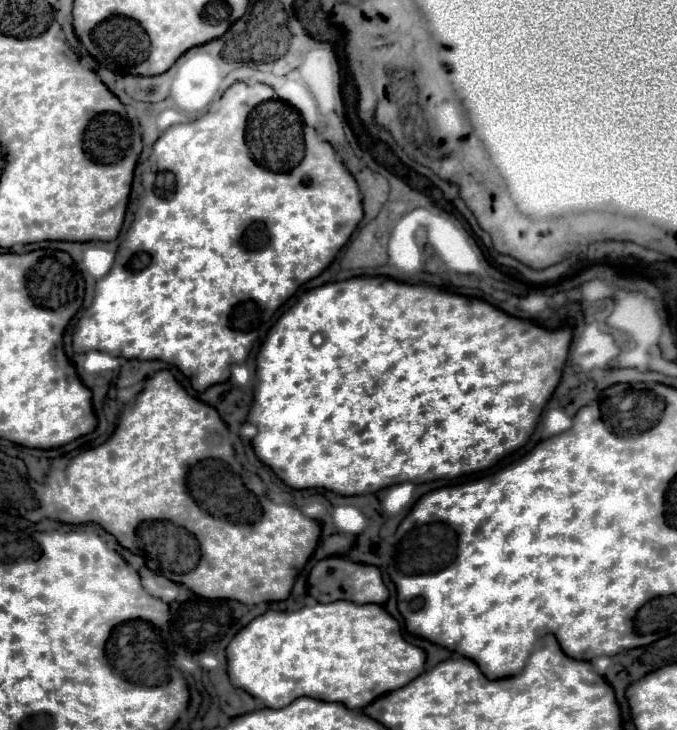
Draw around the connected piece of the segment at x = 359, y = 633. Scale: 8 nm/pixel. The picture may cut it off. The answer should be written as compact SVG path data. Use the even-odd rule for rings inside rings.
M349 600L305 606L295 612L267 610L231 638L225 654L231 684L261 700L267 708L283 708L299 696L309 696L323 702L339 702L349 710L363 710L377 696L409 684L425 670L425 652L403 640L401 628L391 614L379 604L353 604Z

